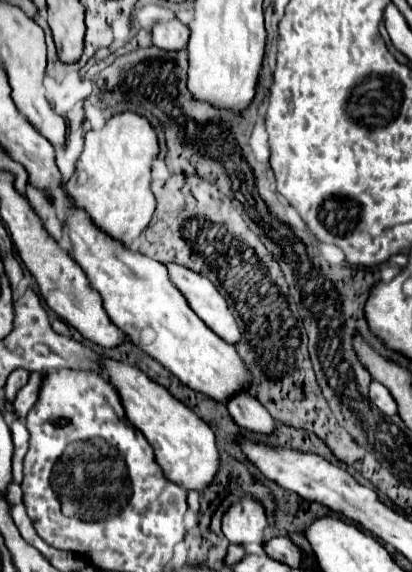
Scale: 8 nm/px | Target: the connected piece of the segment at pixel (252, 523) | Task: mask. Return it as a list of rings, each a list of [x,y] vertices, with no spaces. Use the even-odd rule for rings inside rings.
[[[250,493],[242,495],[242,499],[238,499],[238,503],[232,503],[222,515],[222,533],[230,543],[262,545],[266,541],[264,527],[266,527],[266,509]]]

